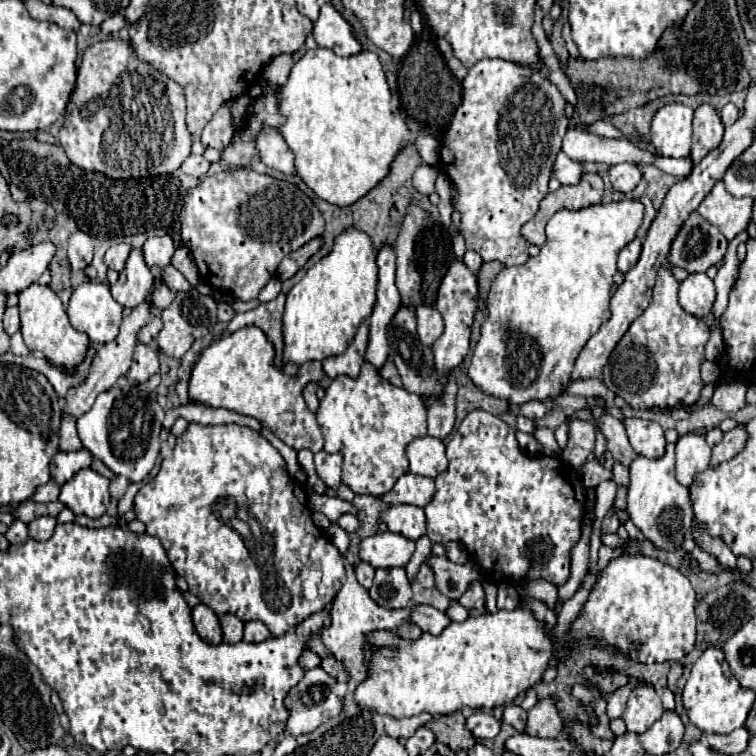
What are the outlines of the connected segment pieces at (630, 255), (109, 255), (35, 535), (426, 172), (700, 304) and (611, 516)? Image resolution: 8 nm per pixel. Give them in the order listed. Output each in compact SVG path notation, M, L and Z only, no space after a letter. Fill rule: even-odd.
M634 239L634 241L630 241L630 243L620 251L620 255L618 255L618 269L620 269L622 273L626 273L628 269L632 269L632 267L636 265L636 261L638 261L638 257L640 257L640 249L642 249L640 239Z
M126 243L114 245L114 247L110 247L110 249L106 251L104 261L106 261L106 265L108 265L110 269L122 271L122 269L126 267L126 259L128 259L130 251L132 251L132 247L130 247L130 245L126 245Z
M38 517L38 519L28 523L28 533L36 541L46 541L46 539L52 537L54 527L56 527L56 519L54 517Z
M420 165L412 177L412 185L418 193L422 195L430 195L434 193L434 183L436 183L436 177L438 177L438 171L430 165Z
M692 273L680 285L680 305L686 313L702 319L712 313L712 305L716 299L716 289L706 273Z
M610 509L608 515L606 515L604 521L602 521L602 533L614 533L614 531L618 529L618 525L620 525L620 521L618 521L614 509Z

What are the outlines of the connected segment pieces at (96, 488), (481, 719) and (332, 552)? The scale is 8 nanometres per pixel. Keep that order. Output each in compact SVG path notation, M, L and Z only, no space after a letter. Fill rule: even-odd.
M82 469L62 485L58 501L64 503L74 515L98 519L110 505L108 485L110 481L106 477L98 475L92 469Z
M476 709L468 721L466 721L468 729L472 731L472 735L476 739L494 739L498 733L500 733L500 721L490 715L490 713L484 713L480 709Z
M190 423L178 437L172 459L164 459L158 475L136 493L134 513L136 519L146 525L146 533L160 539L176 575L188 581L190 593L194 593L200 603L216 615L234 613L244 623L262 621L274 637L282 637L308 615L322 611L334 599L342 581L346 581L342 555L310 517L312 511L304 485L290 477L278 449L250 427ZM304 565L318 565L318 595L314 601L304 599L300 583L296 581Z

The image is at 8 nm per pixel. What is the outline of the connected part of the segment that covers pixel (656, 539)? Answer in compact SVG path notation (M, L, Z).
M674 445L666 447L666 453L658 459L638 457L630 465L630 487L628 487L628 515L632 523L660 549L678 549L684 541L686 531L692 529L694 511L688 487L680 485L674 475Z

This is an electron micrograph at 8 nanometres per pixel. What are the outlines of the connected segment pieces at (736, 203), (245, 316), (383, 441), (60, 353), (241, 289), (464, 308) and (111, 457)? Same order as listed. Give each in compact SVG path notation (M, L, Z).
M718 181L714 189L706 195L706 199L700 203L698 213L714 227L718 227L728 241L732 241L738 233L748 229L752 221L752 207L752 197L736 199L726 191L724 183Z
M278 295L274 301L268 303L260 303L256 309L246 311L246 313L238 313L230 325L228 331L234 333L238 329L242 329L244 325L256 325L258 329L262 329L268 339L272 341L274 349L276 349L276 357L280 361L280 353L282 353L282 337L280 337L280 327L282 327L282 311L284 311L284 295Z
M364 363L356 379L342 375L330 383L316 417L324 435L324 451L334 453L342 447L342 481L358 495L382 497L408 471L406 445L416 437L426 437L426 411L418 395L390 385L370 363Z
M32 283L24 291L20 291L18 293L18 309L20 309L20 323L22 323L20 333L30 349L44 351L50 361L54 361L56 365L62 365L66 369L76 367L84 359L90 339L86 337L86 333L80 333L70 325L62 301L48 285Z
M236 169L234 173L216 173L206 177L196 189L192 189L184 209L182 209L182 241L192 251L200 279L218 289L228 289L240 301L250 301L258 297L258 291L274 277L284 255L300 249L324 231L324 217L310 197L296 185L260 175L252 169Z
M452 261L448 273L442 279L442 285L438 289L438 299L436 299L436 309L442 313L446 329L442 337L434 343L434 363L436 369L442 377L442 385L446 385L446 371L454 369L460 365L460 361L468 353L468 343L470 343L470 325L474 319L476 311L476 297L478 297L478 285L476 285L476 275L460 261Z
M116 385L96 397L88 413L78 417L78 435L82 445L116 475L138 483L148 477L156 465L160 449L160 429L164 411L154 397L130 385Z

